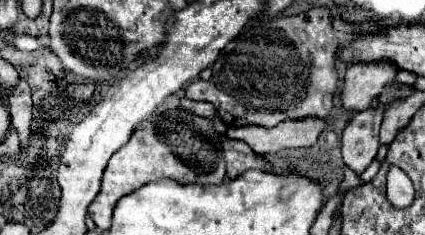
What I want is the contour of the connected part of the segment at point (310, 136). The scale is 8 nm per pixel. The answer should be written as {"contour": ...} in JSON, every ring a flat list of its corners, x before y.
{"contour":[[305,118,305,120,285,120,275,128,261,128,261,126,243,126,243,128,229,128,227,138,243,140,251,146,255,154,269,154,279,152,285,148,299,148,299,146,313,146,317,136,321,134,325,122,319,118]]}

